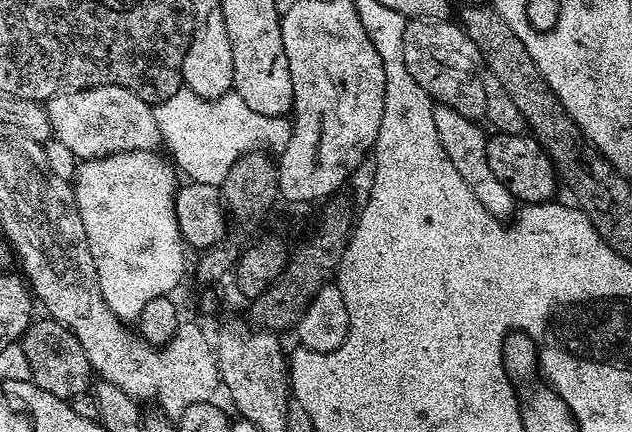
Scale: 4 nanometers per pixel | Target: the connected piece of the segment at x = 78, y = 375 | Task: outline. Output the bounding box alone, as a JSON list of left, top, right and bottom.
[20,318,92,402]

